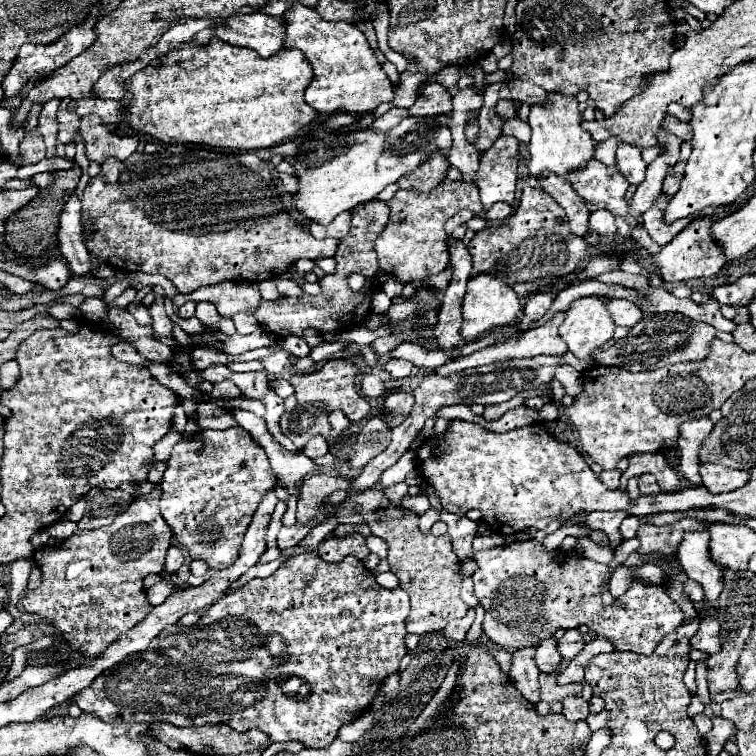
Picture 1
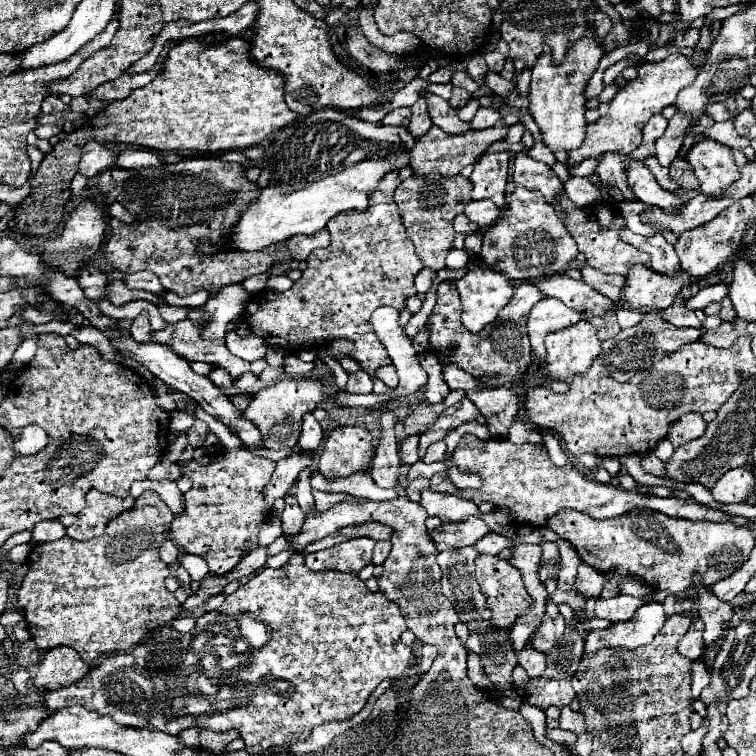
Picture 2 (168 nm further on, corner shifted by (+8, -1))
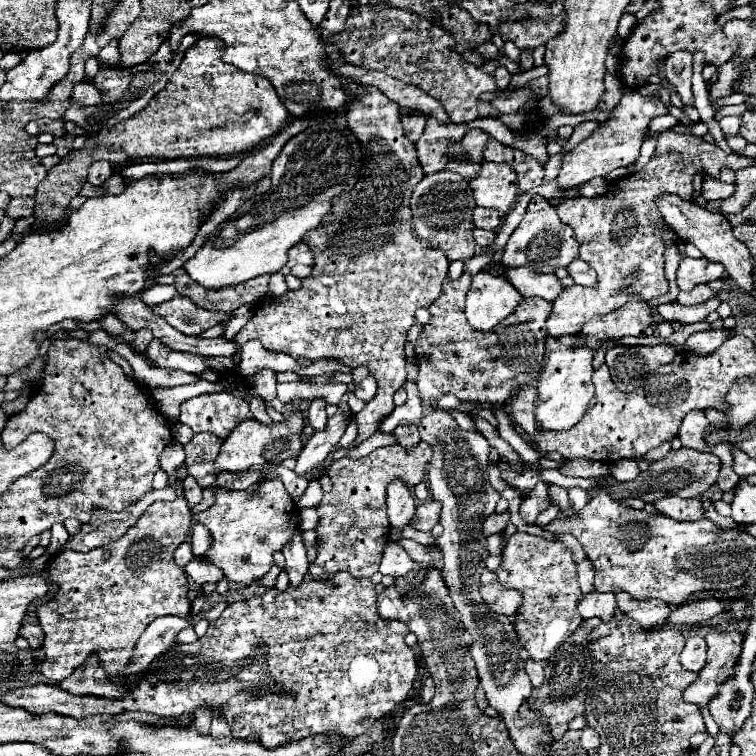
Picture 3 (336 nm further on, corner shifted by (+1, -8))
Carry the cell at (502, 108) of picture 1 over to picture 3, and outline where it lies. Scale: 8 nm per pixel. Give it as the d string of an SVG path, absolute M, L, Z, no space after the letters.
M470 129L464 139L460 141L462 147L466 149L466 153L470 155L470 161L482 161L482 149L486 147L490 135L482 129Z

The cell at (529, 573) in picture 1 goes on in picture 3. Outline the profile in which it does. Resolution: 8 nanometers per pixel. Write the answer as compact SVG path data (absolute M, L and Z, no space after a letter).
M484 569L482 573L482 585L480 585L482 599L488 603L488 607L502 615L516 615L522 605L522 593L516 589L504 589L500 581L496 581L496 573Z

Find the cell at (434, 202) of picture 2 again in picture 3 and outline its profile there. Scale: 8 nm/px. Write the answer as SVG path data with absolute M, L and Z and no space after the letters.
M438 171L426 175L414 189L410 199L414 231L416 235L430 245L430 249L442 249L448 261L468 263L474 257L476 241L472 237L472 209L476 207L472 189L468 181L450 171Z

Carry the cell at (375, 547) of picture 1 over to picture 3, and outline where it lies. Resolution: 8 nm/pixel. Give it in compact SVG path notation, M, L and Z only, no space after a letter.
M392 541L386 545L386 549L382 553L382 563L380 563L380 573L382 575L400 577L400 575L412 571L414 567L418 567L418 563L414 563L400 545L396 545Z

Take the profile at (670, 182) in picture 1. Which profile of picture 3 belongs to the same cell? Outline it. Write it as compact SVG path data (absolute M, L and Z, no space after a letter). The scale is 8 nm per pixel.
M706 177L702 181L702 197L708 199L708 201L722 201L726 197L730 197L734 193L734 185L726 185L718 179L712 179L712 177Z

